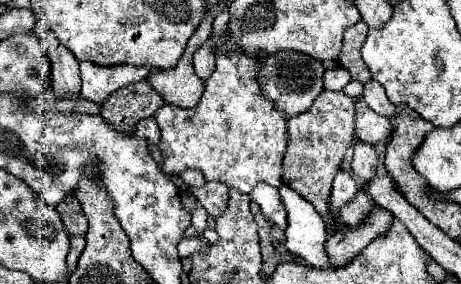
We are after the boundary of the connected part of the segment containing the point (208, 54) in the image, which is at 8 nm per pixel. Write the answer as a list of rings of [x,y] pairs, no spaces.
[[[207,40],[195,54],[193,54],[193,68],[195,74],[205,82],[211,72],[215,70],[215,54],[212,52],[213,40]]]

